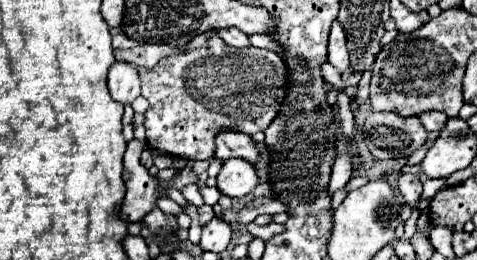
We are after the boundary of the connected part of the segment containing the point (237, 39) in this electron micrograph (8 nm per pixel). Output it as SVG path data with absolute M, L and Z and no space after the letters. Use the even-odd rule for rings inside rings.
M224 28L224 30L218 30L218 36L232 48L246 48L250 46L250 40L244 32L240 32L238 28Z

